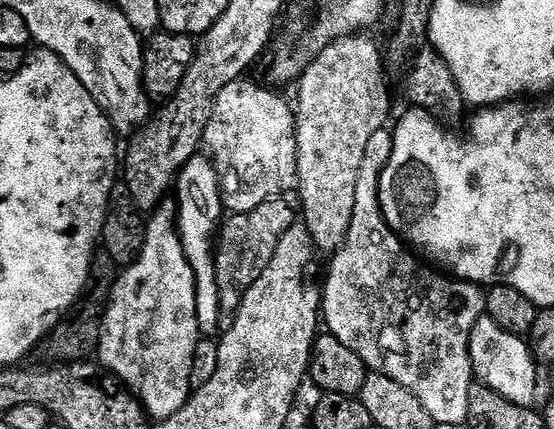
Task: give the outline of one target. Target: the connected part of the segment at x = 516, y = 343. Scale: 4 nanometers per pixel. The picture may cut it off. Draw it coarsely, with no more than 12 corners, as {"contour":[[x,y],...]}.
{"contour":[[488,315],[471,331],[473,376],[532,408],[538,362]]}

